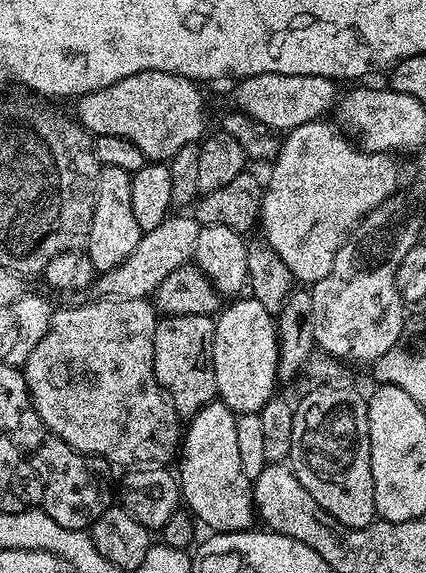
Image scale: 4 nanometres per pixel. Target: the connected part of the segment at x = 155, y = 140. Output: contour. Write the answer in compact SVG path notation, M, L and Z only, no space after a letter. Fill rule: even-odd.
M143 71L111 83L99 91L82 93L76 98L76 120L97 137L115 135L127 139L143 151L153 163L168 163L183 147L197 145L206 136L205 101L201 98L198 82L188 77L163 71Z

